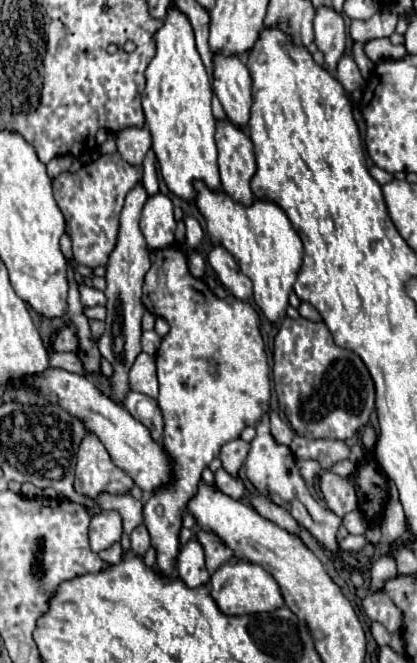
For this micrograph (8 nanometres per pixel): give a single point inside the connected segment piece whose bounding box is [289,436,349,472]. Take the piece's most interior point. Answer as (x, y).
(327, 452)

